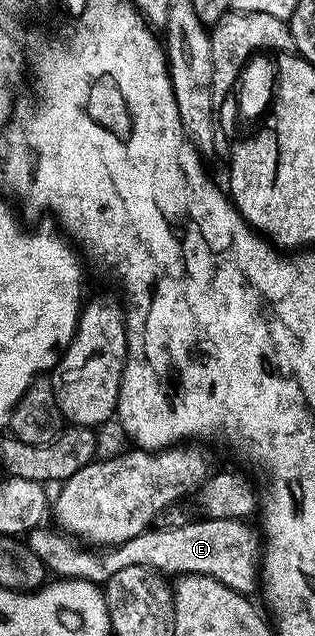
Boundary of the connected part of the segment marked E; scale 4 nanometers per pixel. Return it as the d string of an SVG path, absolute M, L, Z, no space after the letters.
M207 518L202 522L186 522L183 526L167 524L163 530L148 529L119 546L95 548L57 528L31 530L28 541L32 552L40 556L47 571L59 579L71 578L95 584L105 584L116 572L133 566L143 566L163 576L203 574L220 580L228 588L250 596L260 582L260 563L264 549L259 531L241 518Z

